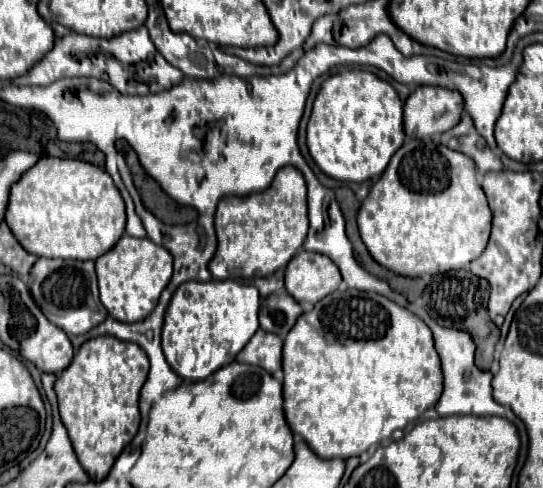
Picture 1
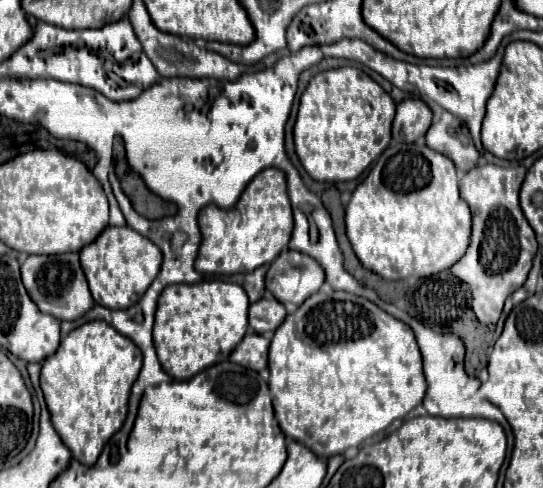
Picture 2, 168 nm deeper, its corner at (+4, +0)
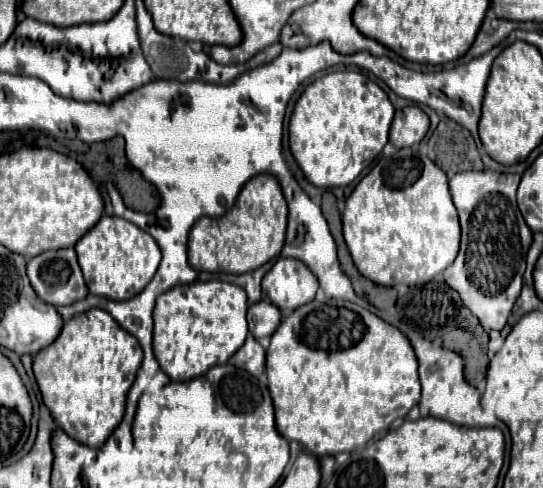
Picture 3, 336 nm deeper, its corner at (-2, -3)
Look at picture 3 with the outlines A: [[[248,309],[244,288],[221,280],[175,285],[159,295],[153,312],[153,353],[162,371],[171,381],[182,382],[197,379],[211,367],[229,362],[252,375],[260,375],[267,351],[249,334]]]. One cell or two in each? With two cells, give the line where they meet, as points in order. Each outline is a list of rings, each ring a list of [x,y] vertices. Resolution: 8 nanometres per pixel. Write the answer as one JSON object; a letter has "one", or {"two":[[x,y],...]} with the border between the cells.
{"A":{"two":[[248,333],[242,345],[229,357],[229,361]]}}

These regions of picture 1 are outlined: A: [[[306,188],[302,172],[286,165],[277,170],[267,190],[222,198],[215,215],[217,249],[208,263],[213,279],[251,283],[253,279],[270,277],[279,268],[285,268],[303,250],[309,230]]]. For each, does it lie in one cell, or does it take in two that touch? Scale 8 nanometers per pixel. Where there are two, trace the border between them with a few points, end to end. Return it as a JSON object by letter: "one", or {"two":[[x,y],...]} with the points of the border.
{"A":"one"}

